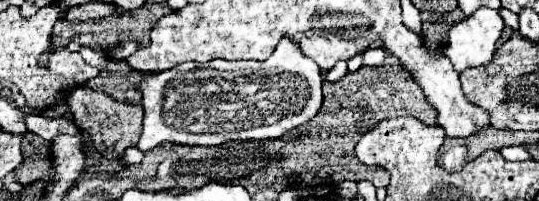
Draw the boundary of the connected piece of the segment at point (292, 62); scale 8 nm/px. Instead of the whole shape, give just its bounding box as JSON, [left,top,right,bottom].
[226,37,322,141]

